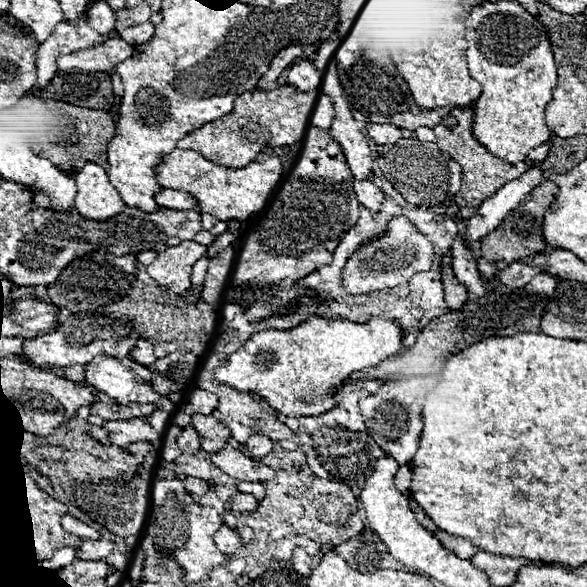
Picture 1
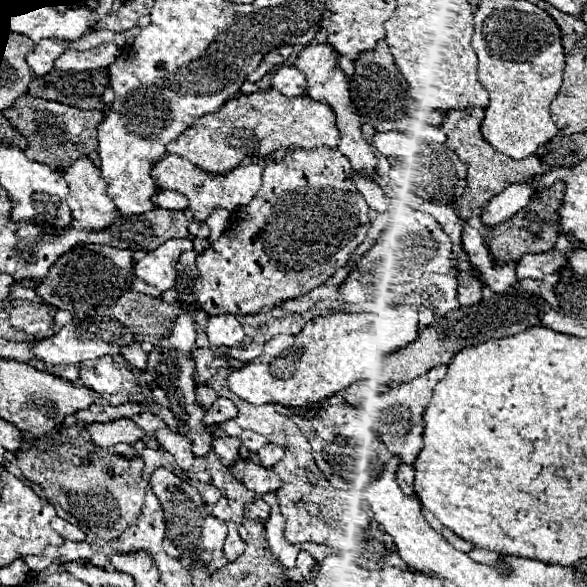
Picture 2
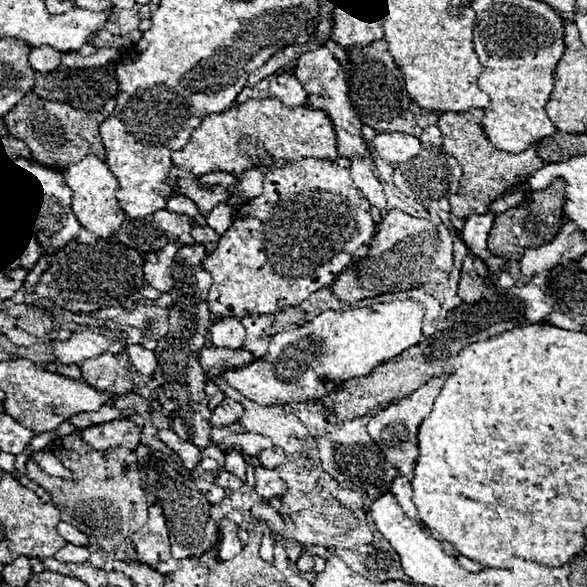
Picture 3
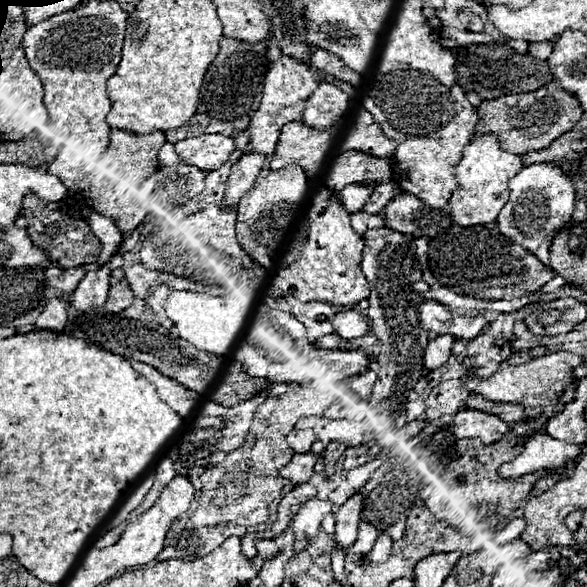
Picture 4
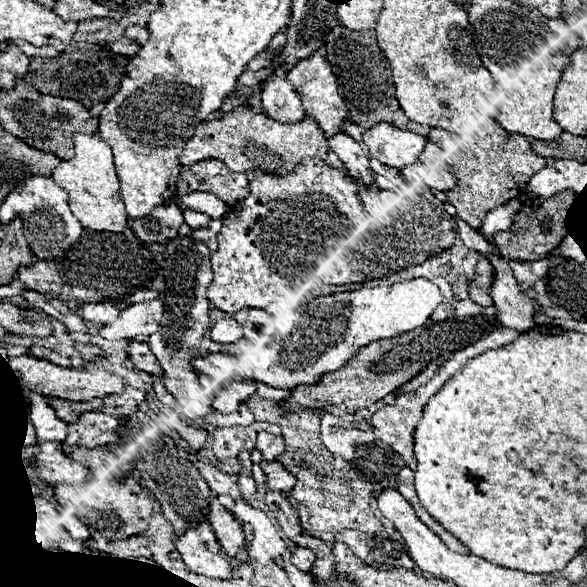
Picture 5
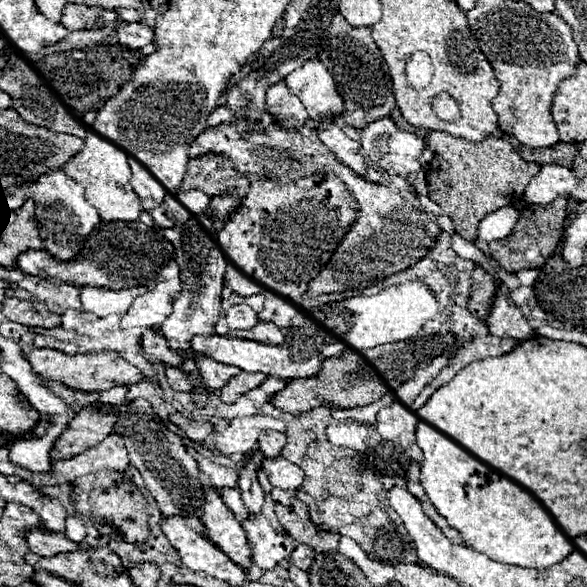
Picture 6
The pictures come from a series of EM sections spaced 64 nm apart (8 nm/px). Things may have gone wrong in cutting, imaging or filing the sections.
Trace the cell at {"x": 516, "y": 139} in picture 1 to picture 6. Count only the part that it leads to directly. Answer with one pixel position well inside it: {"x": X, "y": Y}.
{"x": 532, "y": 51}

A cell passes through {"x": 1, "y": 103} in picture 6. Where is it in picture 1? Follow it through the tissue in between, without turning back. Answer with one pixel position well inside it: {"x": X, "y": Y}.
{"x": 1, "y": 55}

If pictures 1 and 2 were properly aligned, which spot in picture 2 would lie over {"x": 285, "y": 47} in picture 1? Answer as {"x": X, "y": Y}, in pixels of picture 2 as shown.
{"x": 272, "y": 47}

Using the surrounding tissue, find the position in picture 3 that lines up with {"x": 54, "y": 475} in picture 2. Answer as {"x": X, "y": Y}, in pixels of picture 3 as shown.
{"x": 57, "y": 477}

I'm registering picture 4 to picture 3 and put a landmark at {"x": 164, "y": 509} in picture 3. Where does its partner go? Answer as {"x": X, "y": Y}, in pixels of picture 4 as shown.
{"x": 412, "y": 494}

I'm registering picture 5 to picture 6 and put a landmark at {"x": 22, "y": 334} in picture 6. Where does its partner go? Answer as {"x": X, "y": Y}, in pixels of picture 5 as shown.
{"x": 15, "y": 341}

